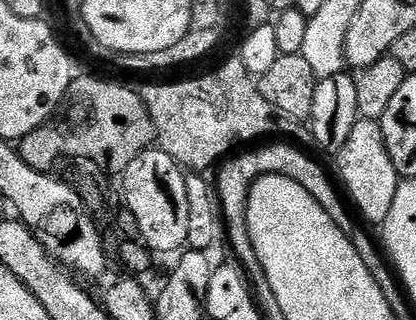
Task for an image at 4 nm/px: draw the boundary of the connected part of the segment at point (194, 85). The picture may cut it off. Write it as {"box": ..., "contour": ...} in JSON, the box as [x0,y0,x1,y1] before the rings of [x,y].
{"box":[139,57,274,173],"contour":[[[237,57],[227,60],[222,67],[215,68],[210,75],[201,75],[198,79],[181,79],[178,83],[149,83],[145,88],[140,88],[139,94],[147,105],[151,121],[157,130],[156,146],[181,164],[182,168],[193,173],[205,173],[209,166],[212,168],[220,164],[234,150],[233,143],[252,144],[269,137],[264,135],[273,131],[274,109],[263,97],[258,80],[249,75],[247,69],[243,69],[241,60]]]}

